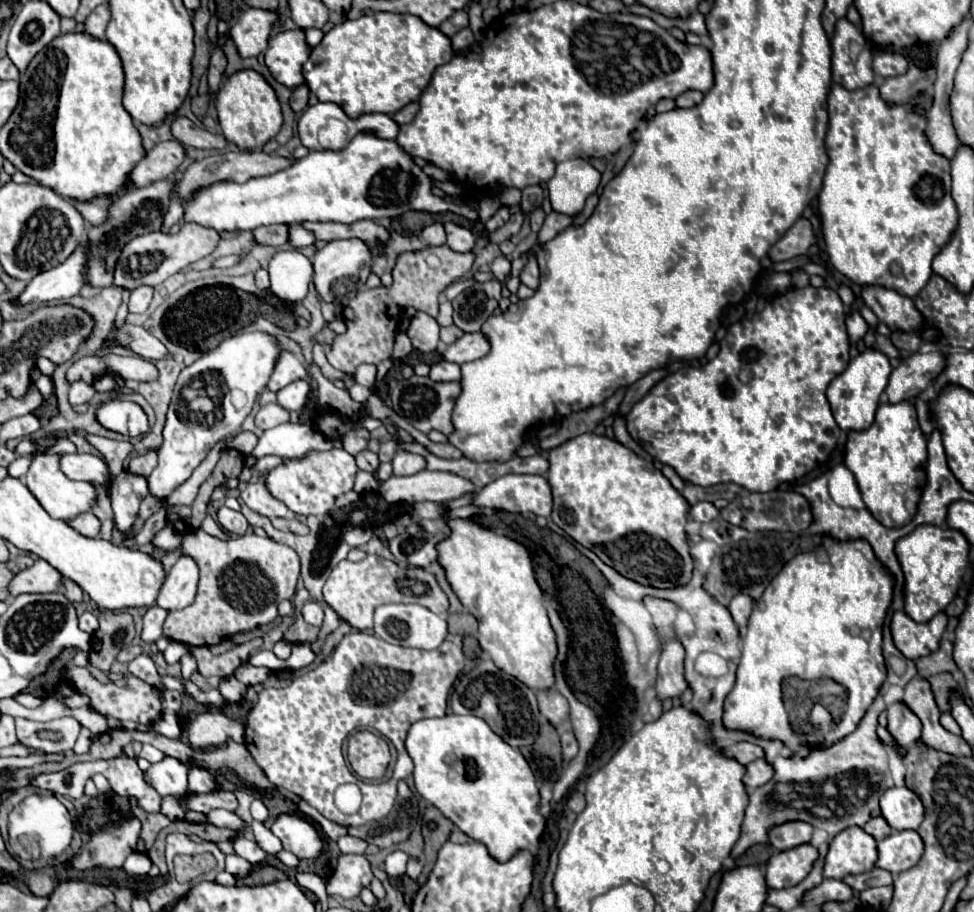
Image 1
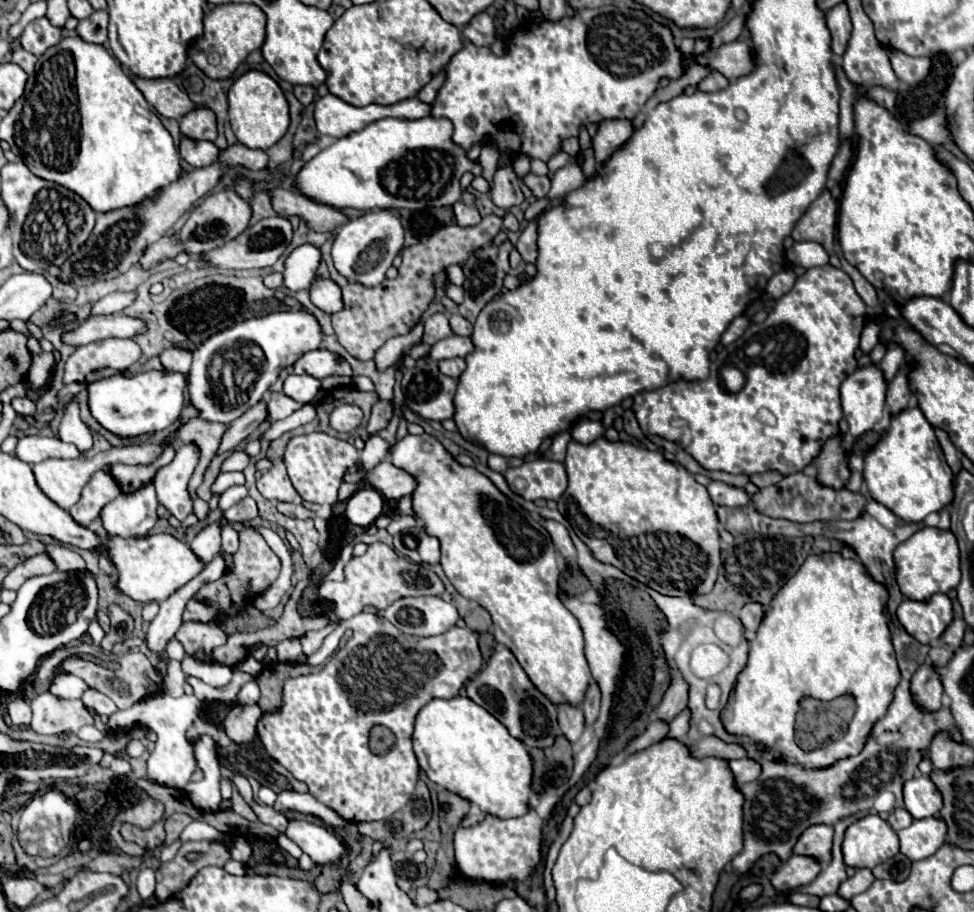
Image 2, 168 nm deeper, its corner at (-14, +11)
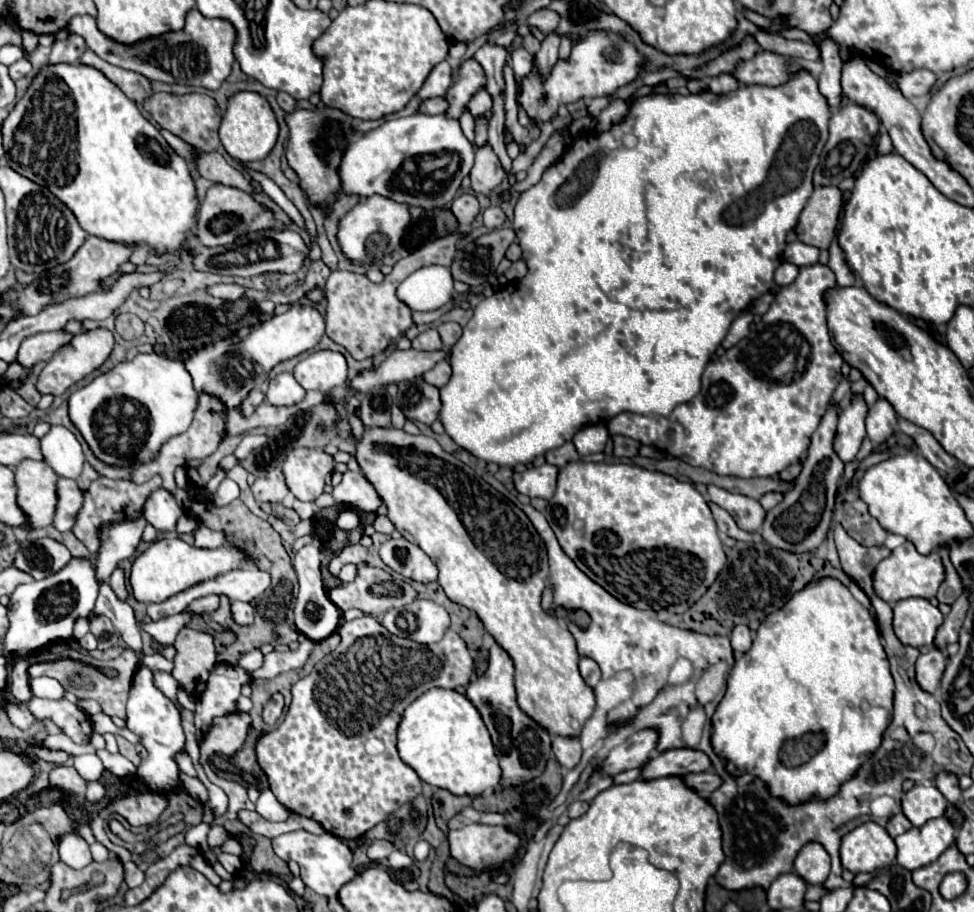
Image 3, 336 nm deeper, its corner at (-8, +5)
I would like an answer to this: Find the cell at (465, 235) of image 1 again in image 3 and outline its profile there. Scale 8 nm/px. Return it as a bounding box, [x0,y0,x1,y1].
[452,194,478,226]

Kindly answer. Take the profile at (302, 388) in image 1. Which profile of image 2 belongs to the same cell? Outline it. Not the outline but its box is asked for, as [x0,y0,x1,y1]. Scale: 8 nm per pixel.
[284,374,320,404]

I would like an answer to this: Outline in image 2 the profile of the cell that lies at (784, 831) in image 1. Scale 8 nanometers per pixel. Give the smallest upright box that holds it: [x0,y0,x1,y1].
[794,824,832,864]

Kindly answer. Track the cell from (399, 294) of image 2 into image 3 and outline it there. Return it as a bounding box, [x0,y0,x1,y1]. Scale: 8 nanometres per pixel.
[324,234,460,360]

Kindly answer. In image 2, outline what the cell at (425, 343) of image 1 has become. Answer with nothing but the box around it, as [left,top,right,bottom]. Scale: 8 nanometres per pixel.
[424,312,452,344]

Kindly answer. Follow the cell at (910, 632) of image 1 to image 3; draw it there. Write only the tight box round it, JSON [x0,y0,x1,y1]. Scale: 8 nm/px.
[892,598,942,648]

